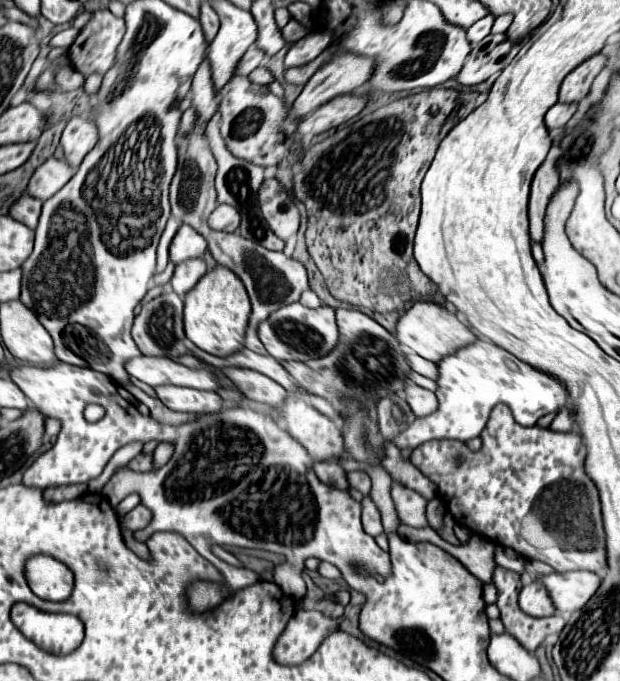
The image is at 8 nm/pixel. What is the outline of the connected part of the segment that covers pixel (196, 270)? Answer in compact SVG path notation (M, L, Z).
M192 258L188 262L178 264L176 270L174 270L174 278L172 278L174 292L178 292L180 296L184 296L190 288L196 286L196 282L204 274L206 274L206 262L204 262L204 258Z

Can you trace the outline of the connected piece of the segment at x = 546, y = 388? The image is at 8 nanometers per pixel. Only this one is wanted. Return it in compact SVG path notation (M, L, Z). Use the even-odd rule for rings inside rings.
M476 340L462 350L446 356L438 362L440 376L438 376L438 410L426 418L416 418L400 436L392 442L398 448L416 448L422 442L436 440L436 438L450 438L450 440L470 440L480 436L490 410L496 404L508 404L514 420L522 426L536 426L538 418L558 412L568 404L566 386L558 382L558 378L550 378L550 374L542 374L542 370L534 370L534 366L514 358L494 342Z

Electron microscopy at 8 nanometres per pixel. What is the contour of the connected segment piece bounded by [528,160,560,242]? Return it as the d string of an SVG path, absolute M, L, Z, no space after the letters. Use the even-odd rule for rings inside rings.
M544 160L540 170L534 172L530 184L530 204L528 204L528 218L530 218L530 236L536 242L542 242L544 236L544 214L546 204L554 196L558 188L558 160Z

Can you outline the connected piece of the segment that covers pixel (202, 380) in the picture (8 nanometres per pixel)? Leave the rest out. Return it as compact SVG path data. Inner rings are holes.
M138 356L126 362L126 372L132 378L152 388L162 386L162 384L174 384L174 386L190 386L198 390L216 390L220 386L212 372L186 368L182 364L176 364L170 358Z

